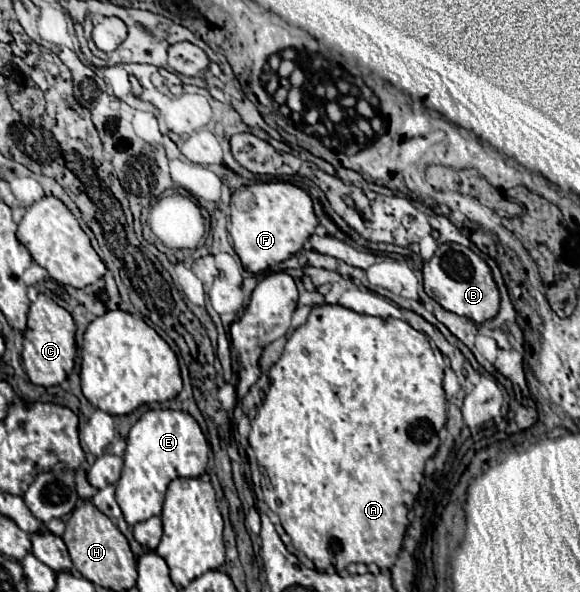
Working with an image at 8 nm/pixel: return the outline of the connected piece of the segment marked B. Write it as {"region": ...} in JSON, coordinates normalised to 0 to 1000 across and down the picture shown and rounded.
{"region":[[[760,410],[750,431],[729,444],[729,485],[760,519],[795,535],[809,535],[819,546],[833,546],[860,525],[860,492],[843,448],[822,427],[788,410]]]}

